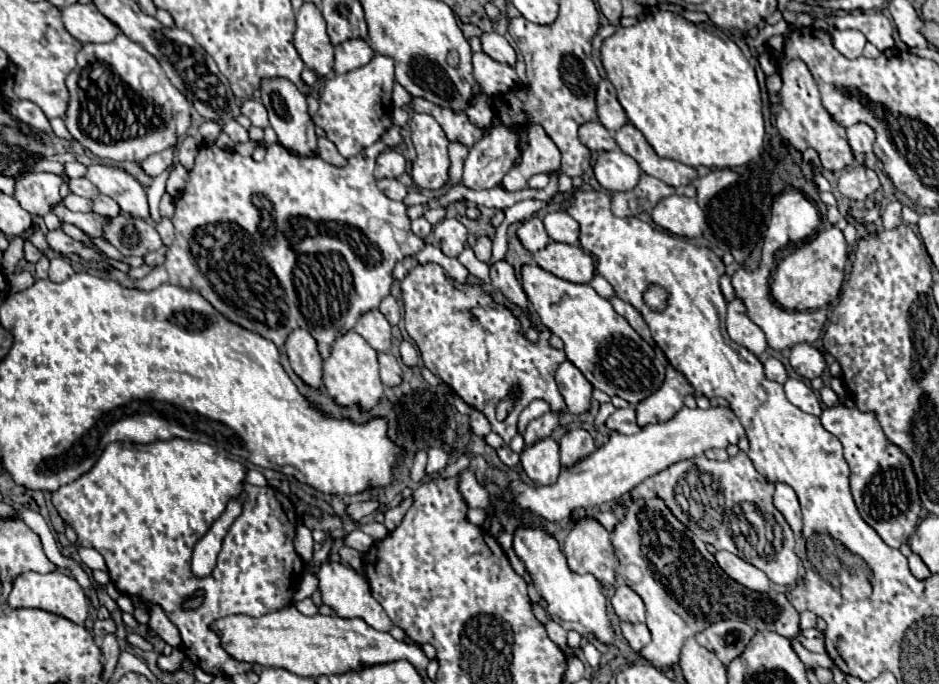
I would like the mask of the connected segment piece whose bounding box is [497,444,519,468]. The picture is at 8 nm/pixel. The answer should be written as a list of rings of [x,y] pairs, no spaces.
[[[503,444],[503,446],[497,450],[497,454],[499,454],[501,462],[503,462],[503,464],[507,464],[507,466],[511,466],[511,468],[519,462],[519,454],[515,454],[507,444]]]

